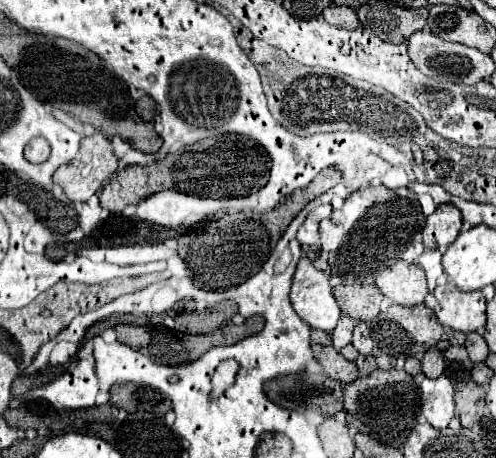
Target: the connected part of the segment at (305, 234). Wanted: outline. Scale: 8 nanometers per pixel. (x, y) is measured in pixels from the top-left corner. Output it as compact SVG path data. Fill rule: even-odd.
M323 204L323 206L317 206L309 216L307 220L301 224L299 232L297 232L297 240L303 244L303 246L313 246L319 242L319 222L323 218L327 218L331 214L331 206L329 204Z

